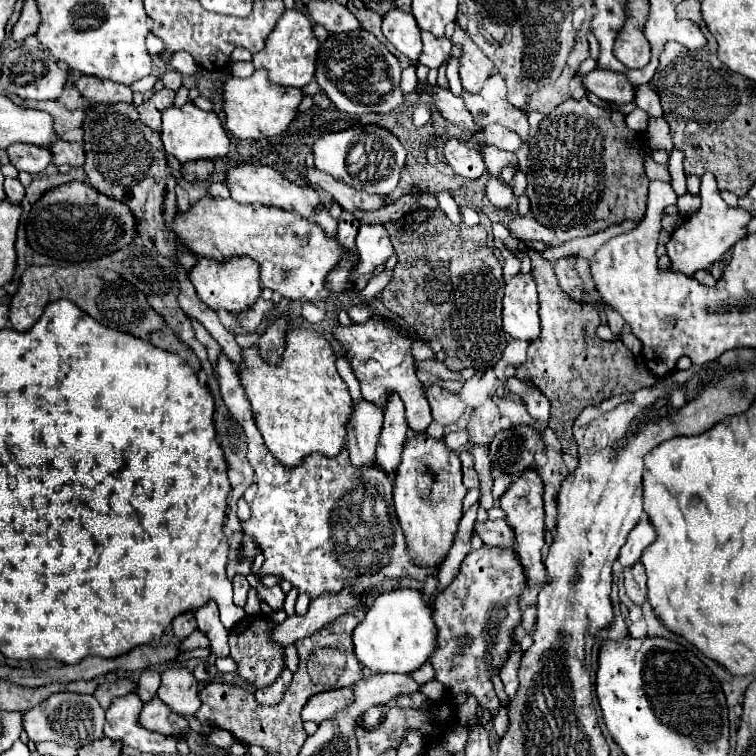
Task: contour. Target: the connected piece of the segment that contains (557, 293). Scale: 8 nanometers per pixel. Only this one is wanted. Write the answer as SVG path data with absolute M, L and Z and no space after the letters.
M529 248L533 280L539 292L539 316L541 336L527 348L527 360L517 368L517 378L529 378L551 402L549 428L557 434L561 450L577 456L577 444L571 434L575 418L587 406L597 406L609 396L635 392L645 386L653 386L657 378L651 376L649 368L635 364L631 350L621 340L605 342L595 336L599 326L599 314L593 304L573 302L557 284L553 262L545 260L537 250Z

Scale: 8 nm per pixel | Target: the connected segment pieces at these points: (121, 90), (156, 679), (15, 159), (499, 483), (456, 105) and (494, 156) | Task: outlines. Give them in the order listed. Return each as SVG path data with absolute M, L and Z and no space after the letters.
M79 76L73 84L85 100L91 104L115 104L115 102L133 102L133 92L129 86L111 82L111 80L99 80L93 76Z
M143 670L139 682L137 682L137 696L143 700L143 702L149 702L157 690L159 690L159 684L161 684L161 676L159 672L155 670Z
M11 144L7 148L9 160L17 170L25 170L29 174L39 174L51 164L51 150L37 148L33 144Z
M499 470L493 472L493 498L495 498L495 502L499 502L499 498L507 492L509 484L511 484L511 476L507 476Z
M423 84L423 88L429 88L435 92L435 106L441 112L441 116L449 122L455 122L459 126L467 126L469 132L477 132L477 126L473 124L473 118L469 114L469 110L463 104L463 98L453 96L449 90L443 90L439 86L427 86Z
M487 146L487 148L481 150L481 154L483 154L483 160L485 160L485 164L487 164L489 174L495 176L495 178L499 178L501 170L503 170L505 166L509 166L509 164L515 164L515 166L517 166L517 156L515 156L515 152L503 152L503 150L497 150L497 148L493 148L493 146Z

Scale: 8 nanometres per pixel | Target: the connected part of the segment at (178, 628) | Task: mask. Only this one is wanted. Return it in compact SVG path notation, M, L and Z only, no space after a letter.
M183 612L181 616L177 616L177 620L173 620L173 632L181 640L187 638L195 628L197 628L197 622L195 622L193 612Z

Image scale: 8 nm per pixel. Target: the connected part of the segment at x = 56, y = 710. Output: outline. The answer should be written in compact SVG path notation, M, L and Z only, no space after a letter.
M71 692L53 694L45 702L37 704L35 708L23 714L23 730L27 732L29 740L33 742L51 740L61 746L73 748L81 748L93 740L103 738L103 724L105 724L105 710L99 706L99 702L93 696Z

